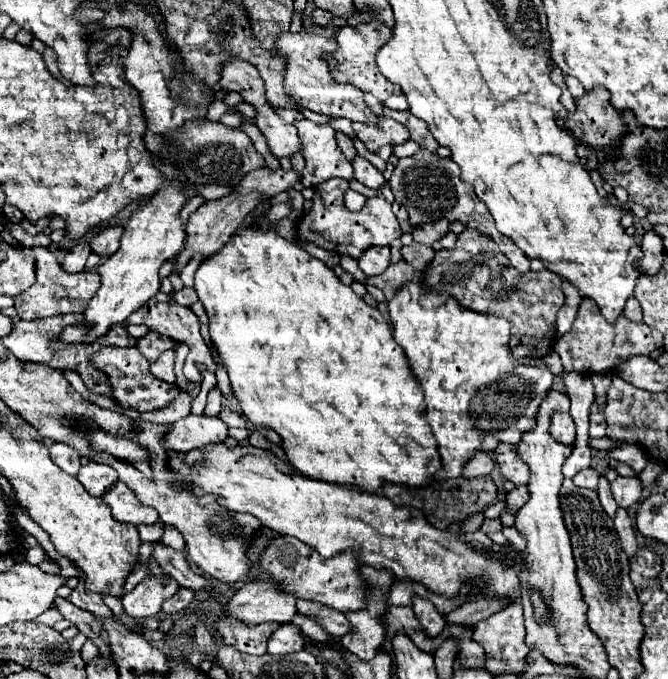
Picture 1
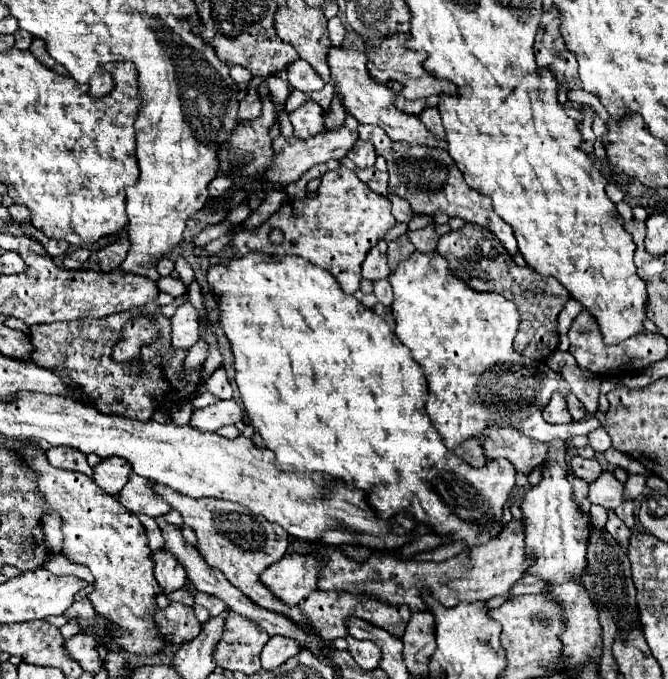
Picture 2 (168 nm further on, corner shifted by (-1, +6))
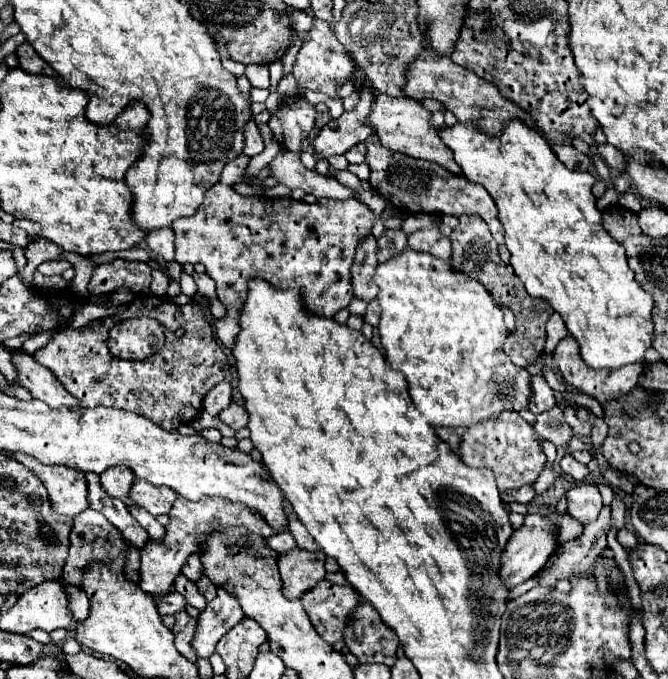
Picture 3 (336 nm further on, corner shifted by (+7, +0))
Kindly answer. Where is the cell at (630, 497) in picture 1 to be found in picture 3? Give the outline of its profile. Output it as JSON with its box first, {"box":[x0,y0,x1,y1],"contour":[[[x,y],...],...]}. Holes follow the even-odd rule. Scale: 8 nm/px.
{"box":[566,484,602,524],"contour":[[[574,484],[566,494],[568,514],[580,524],[590,524],[598,518],[602,510],[602,498],[594,484]]]}

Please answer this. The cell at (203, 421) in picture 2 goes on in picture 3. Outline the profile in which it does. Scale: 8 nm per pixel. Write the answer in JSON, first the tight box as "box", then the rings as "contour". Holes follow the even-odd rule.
{"box":[220,402,248,430],"contour":[[[232,402],[226,410],[222,410],[220,418],[234,430],[240,430],[248,424],[248,412],[244,412],[244,406],[238,402]]]}

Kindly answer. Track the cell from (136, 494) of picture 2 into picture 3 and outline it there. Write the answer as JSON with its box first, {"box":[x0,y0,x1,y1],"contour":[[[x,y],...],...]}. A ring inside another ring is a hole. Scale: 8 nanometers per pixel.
{"box":[130,480,178,516],"contour":[[[136,480],[130,492],[130,498],[146,508],[152,516],[160,516],[160,514],[168,514],[174,500],[178,498],[176,492],[172,492],[170,488],[156,488],[154,484],[148,484],[146,480]]]}

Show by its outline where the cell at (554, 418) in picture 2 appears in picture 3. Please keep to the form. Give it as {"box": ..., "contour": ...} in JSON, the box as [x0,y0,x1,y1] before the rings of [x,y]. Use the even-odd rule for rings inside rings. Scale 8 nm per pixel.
{"box":[528,376,556,414],"contour":[[[532,376],[532,400],[528,404],[532,414],[542,414],[548,412],[556,406],[554,400],[554,392],[552,388],[546,384],[546,380],[542,376]]]}

